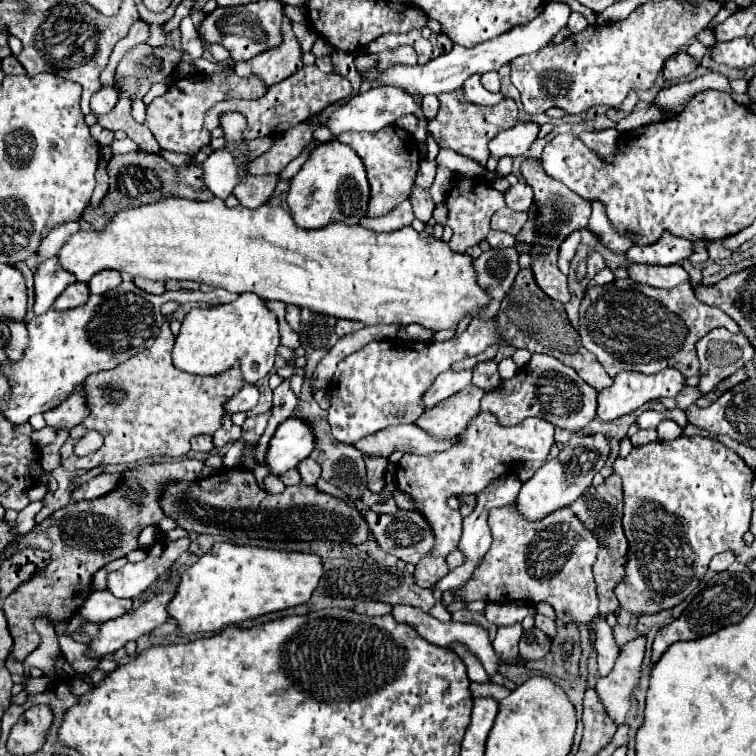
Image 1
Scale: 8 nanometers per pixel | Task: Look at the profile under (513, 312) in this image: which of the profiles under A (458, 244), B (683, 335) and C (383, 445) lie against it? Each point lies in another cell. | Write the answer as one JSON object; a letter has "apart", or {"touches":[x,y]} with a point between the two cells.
{"A":"apart","B":{"touches":[594,355]},"C":"apart"}

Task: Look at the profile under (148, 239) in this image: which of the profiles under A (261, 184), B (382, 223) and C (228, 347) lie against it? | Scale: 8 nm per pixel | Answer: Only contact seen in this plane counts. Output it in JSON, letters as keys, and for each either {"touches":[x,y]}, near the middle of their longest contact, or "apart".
{"A":{"touches":[252,208]},"B":{"touches":[381,231]},"C":{"touches":[255,294]}}

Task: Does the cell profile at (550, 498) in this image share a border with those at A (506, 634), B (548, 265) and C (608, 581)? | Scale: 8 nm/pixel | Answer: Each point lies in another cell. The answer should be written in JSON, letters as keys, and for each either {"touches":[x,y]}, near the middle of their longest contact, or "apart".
{"A":"apart","B":"apart","C":{"touches":[580,494]}}

